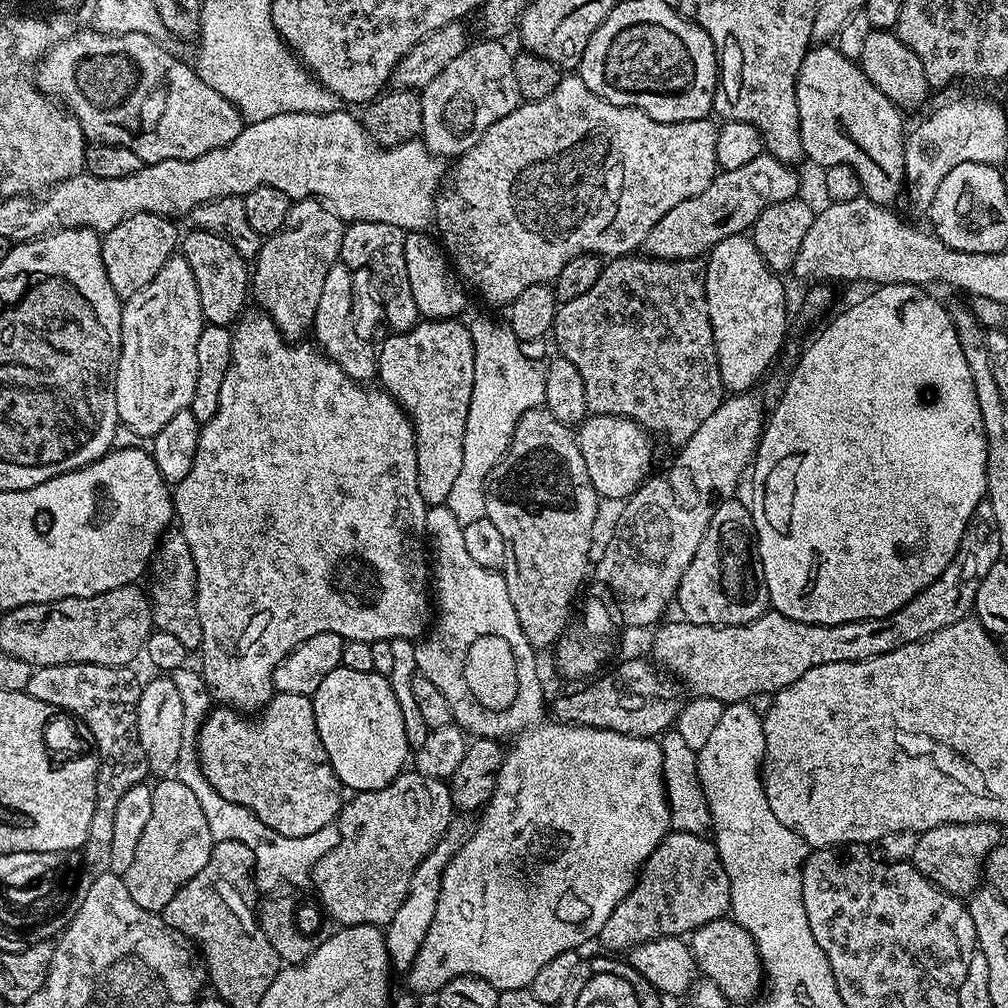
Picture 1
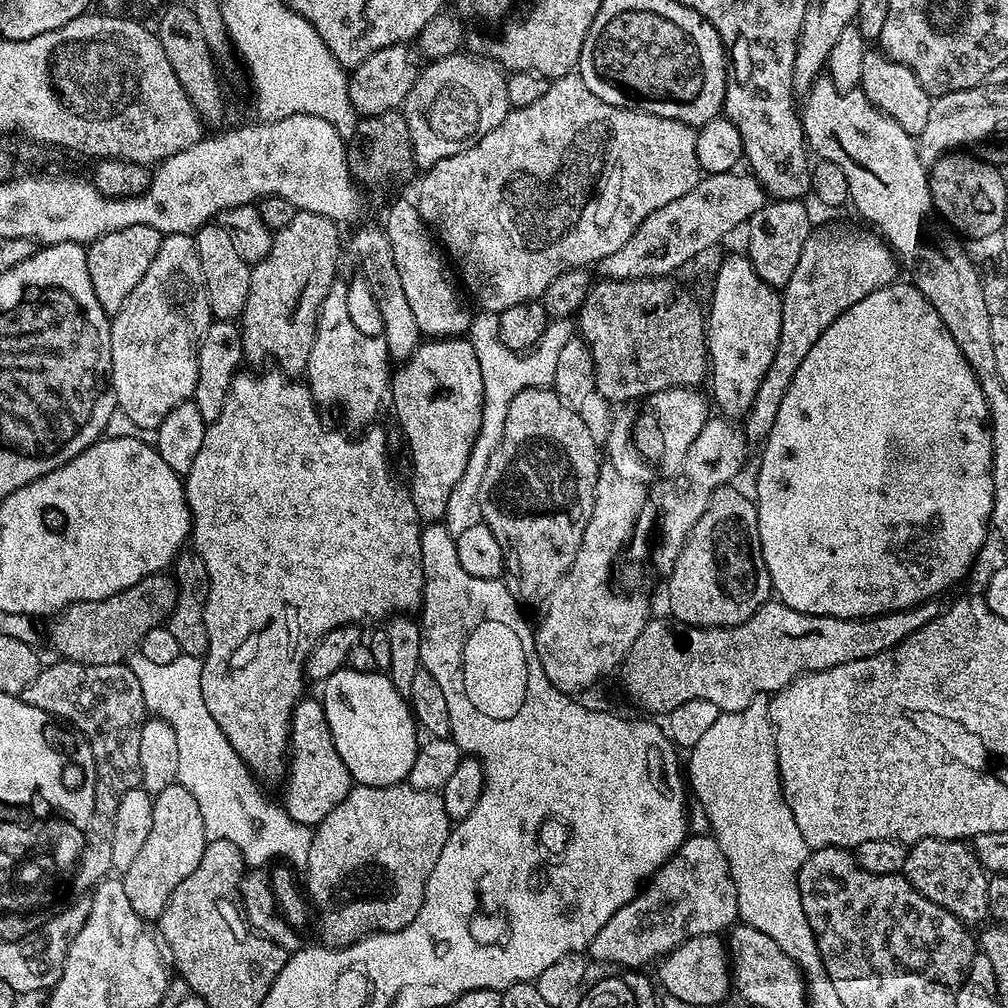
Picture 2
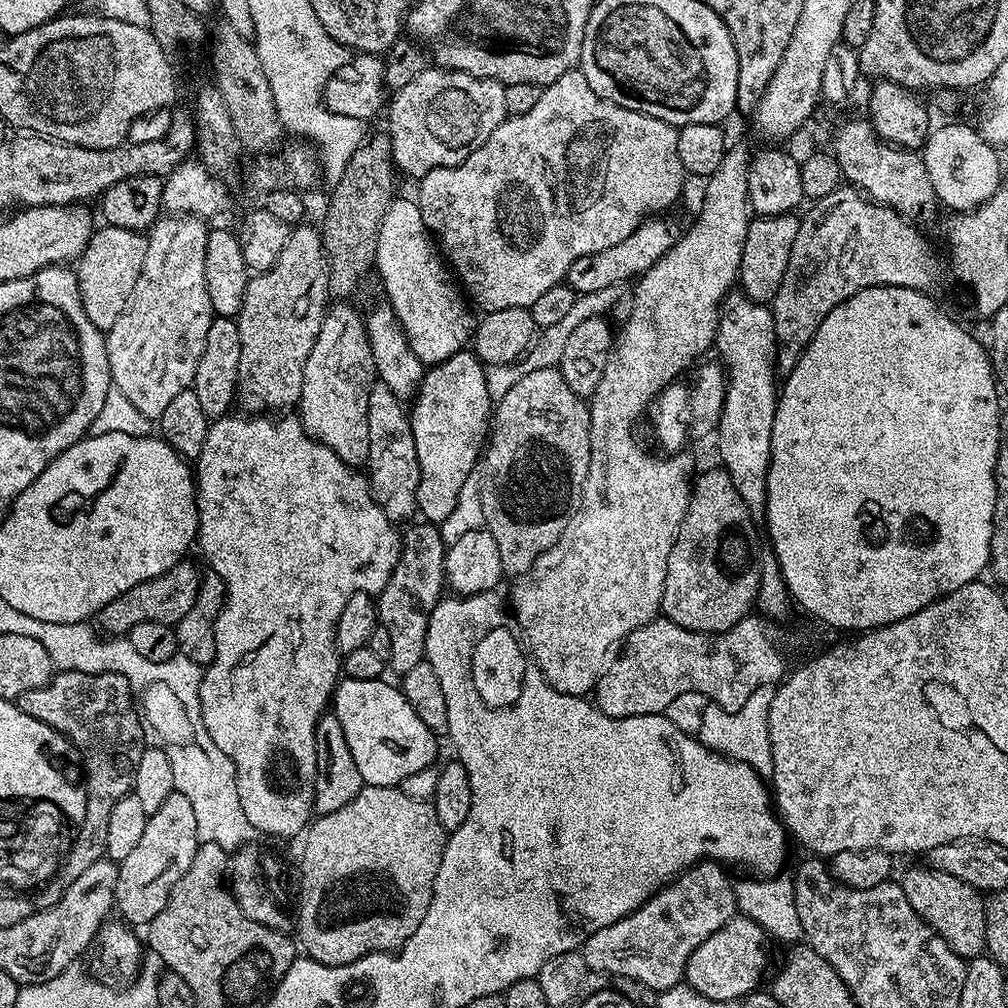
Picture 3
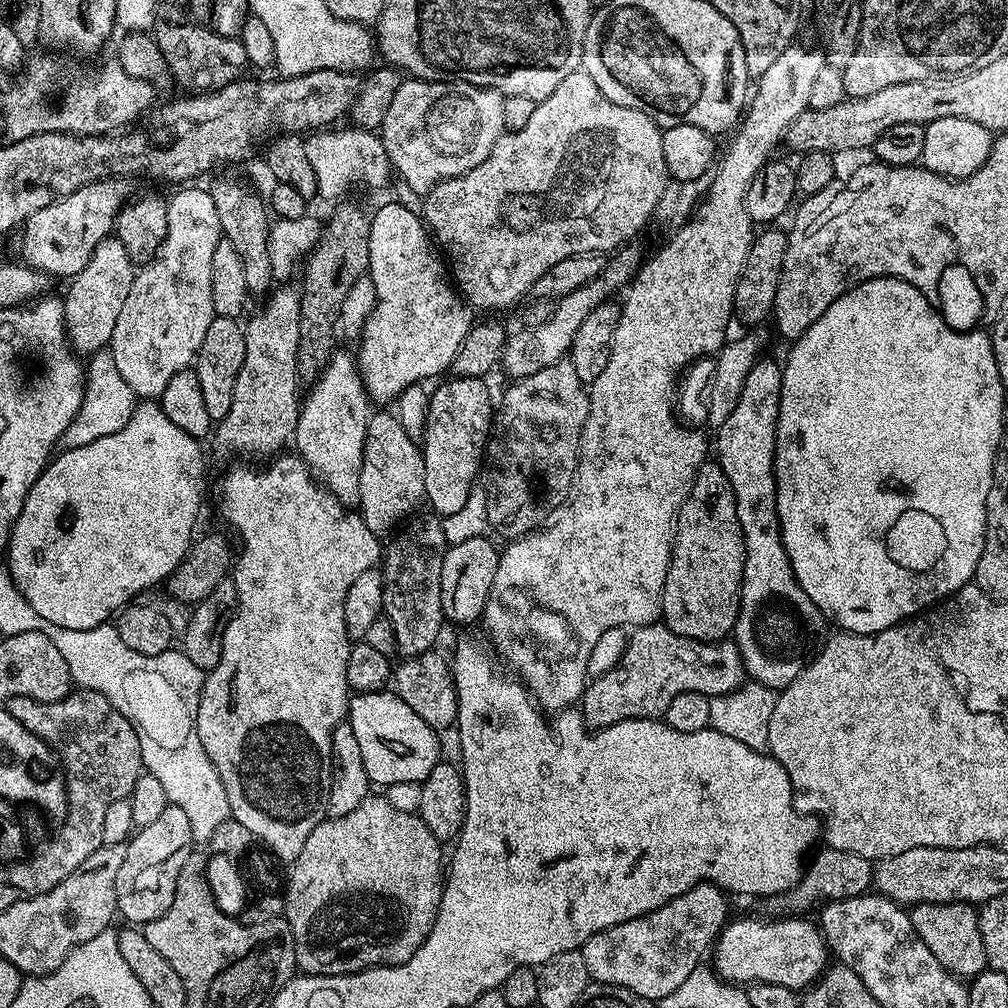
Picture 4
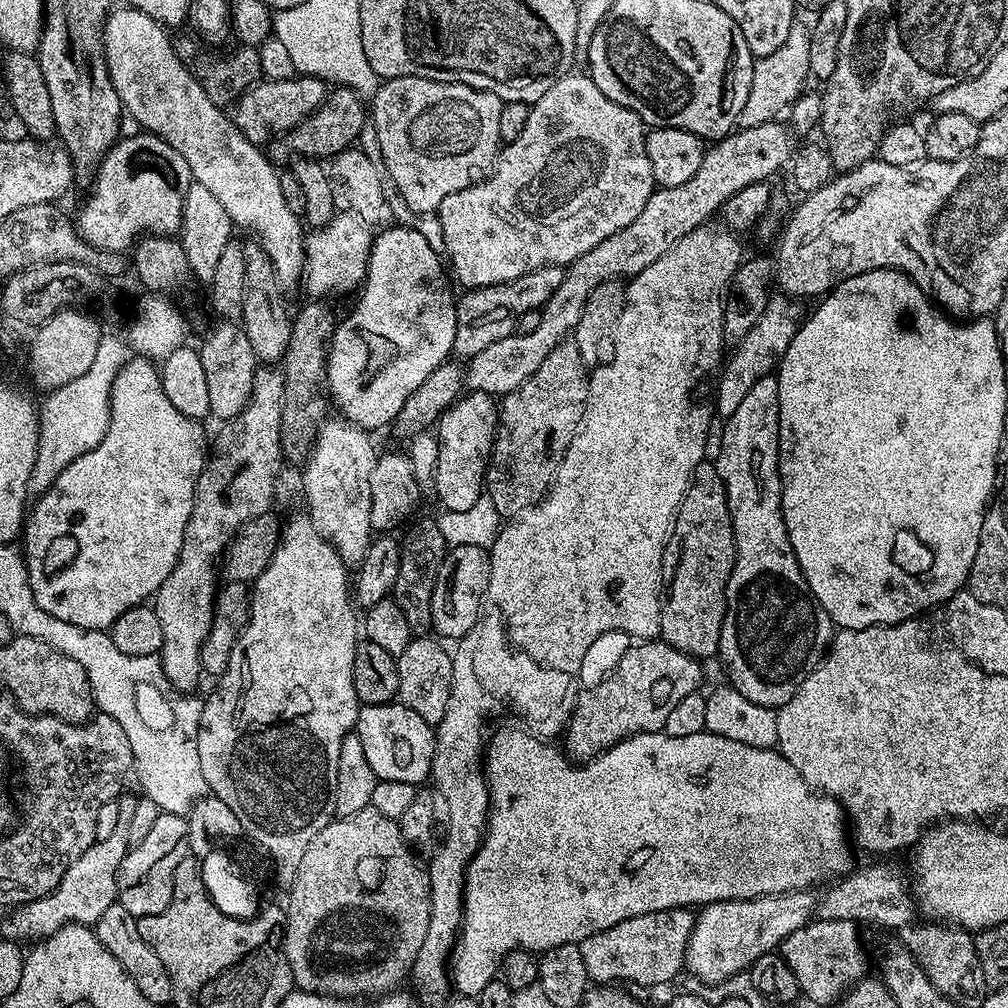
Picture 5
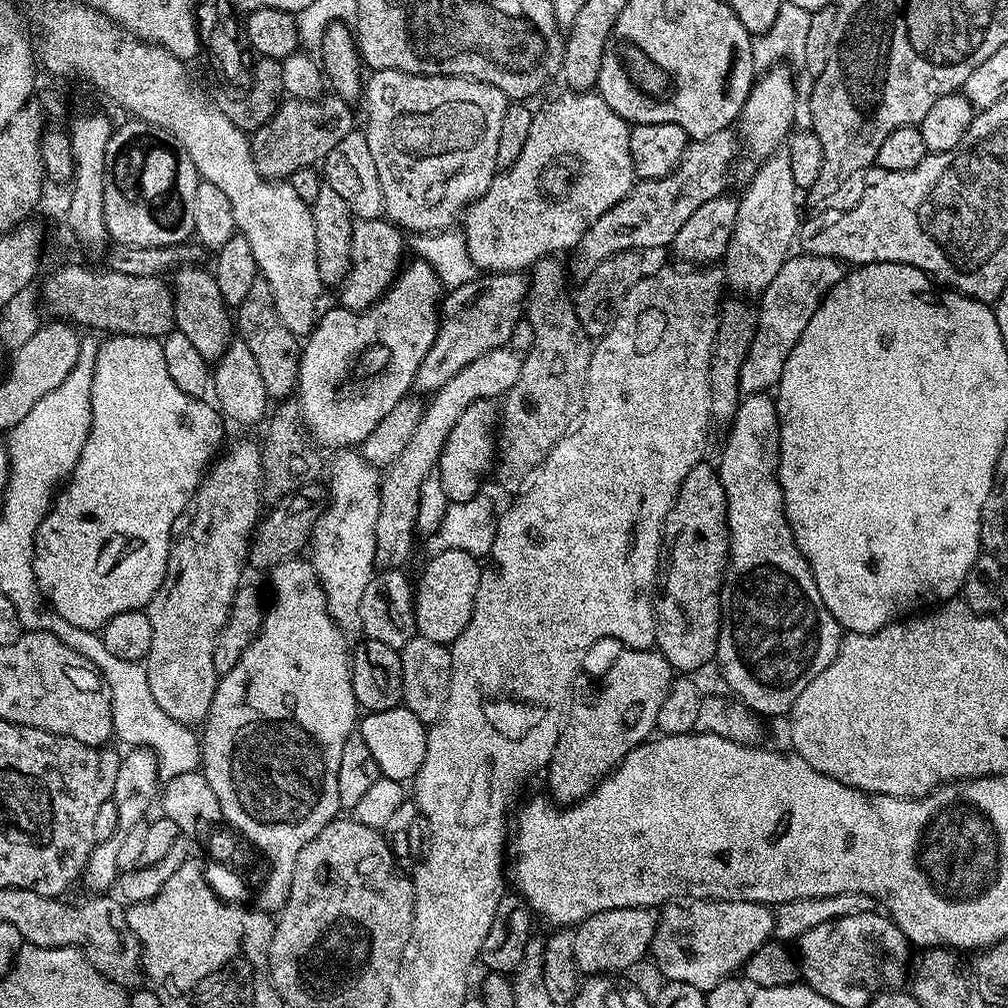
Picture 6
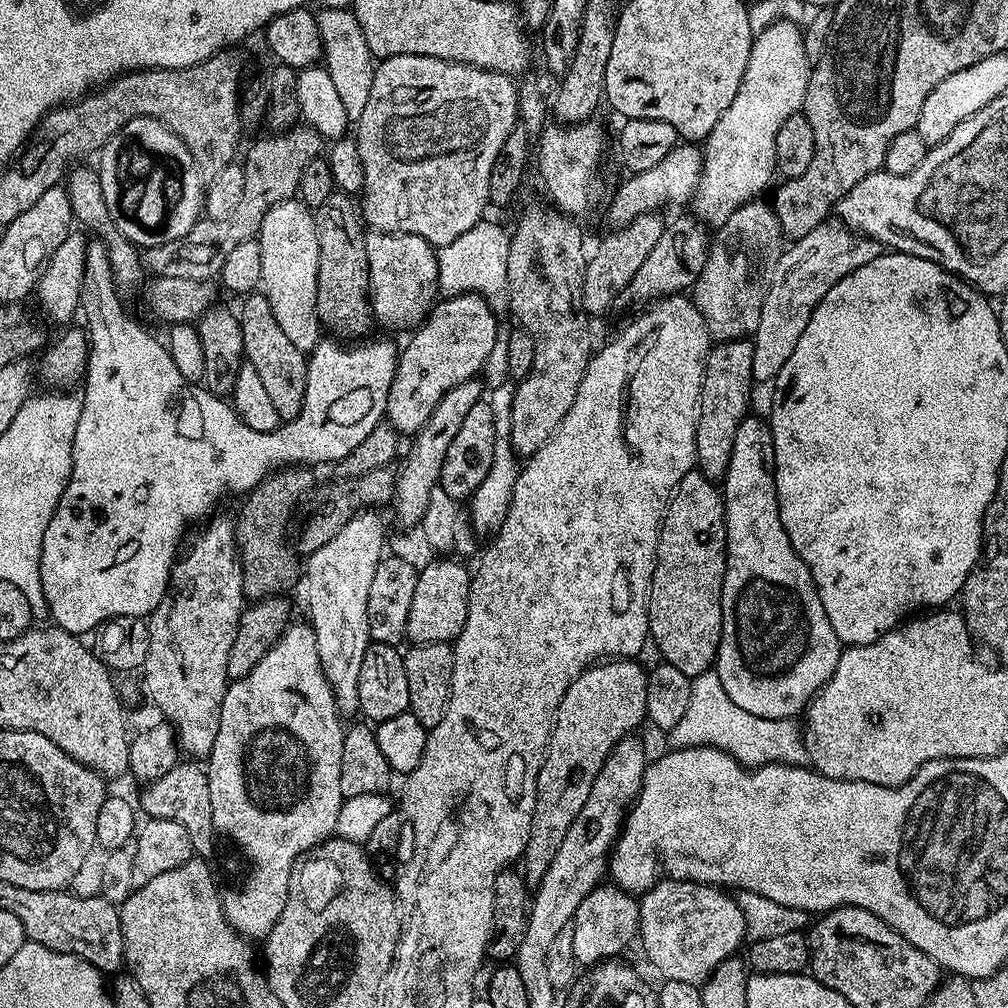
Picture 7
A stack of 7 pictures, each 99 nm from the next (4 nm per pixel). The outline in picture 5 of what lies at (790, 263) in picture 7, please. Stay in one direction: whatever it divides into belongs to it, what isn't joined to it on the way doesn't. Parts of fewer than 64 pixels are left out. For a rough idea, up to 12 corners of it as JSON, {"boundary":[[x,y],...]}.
{"boundary":[[769,295],[762,318],[719,369],[717,417],[777,371],[802,323],[799,303]]}

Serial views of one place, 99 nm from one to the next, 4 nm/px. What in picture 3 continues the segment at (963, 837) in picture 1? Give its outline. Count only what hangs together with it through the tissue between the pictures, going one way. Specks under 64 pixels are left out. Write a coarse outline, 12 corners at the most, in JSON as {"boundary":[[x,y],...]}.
{"boundary":[[931,866],[899,877],[954,954],[985,955],[985,897]]}

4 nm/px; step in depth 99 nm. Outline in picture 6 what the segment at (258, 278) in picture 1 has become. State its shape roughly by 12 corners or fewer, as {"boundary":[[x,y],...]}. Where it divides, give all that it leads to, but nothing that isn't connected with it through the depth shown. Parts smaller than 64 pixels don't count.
{"boundary":[[260,449],[200,481],[146,606],[150,694],[203,725],[262,516]]}

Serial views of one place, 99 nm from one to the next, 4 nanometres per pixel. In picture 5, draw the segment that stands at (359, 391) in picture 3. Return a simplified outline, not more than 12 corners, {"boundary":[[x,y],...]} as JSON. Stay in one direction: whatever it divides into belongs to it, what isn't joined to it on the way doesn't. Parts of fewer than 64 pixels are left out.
{"boundary":[[343,418],[316,429],[304,468],[312,524],[345,564],[374,539],[378,449]]}

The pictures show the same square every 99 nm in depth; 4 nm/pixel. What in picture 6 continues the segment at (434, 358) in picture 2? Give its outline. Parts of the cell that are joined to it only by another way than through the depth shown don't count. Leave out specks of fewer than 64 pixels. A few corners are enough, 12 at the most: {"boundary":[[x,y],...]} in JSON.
{"boundary":[[479,400],[454,422],[438,475],[453,505],[481,495],[498,408]]}

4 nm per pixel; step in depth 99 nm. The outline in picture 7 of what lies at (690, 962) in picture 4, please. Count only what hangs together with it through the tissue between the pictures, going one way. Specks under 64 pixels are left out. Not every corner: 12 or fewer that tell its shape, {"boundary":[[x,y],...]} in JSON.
{"boundary":[[609,884],[572,916],[577,965],[620,958],[640,934],[640,902]]}

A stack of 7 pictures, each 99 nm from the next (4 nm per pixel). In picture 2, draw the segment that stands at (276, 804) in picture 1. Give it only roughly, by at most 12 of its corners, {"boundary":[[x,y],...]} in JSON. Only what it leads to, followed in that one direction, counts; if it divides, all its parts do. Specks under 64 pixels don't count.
{"boundary":[[319,699],[288,731],[282,807],[315,826],[354,787]]}

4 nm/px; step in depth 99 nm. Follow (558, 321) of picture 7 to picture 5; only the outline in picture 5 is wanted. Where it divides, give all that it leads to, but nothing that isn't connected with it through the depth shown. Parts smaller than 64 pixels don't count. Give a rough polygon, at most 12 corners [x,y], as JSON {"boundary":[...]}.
{"boundary":[[565,338],[499,401],[486,494],[543,500],[584,417],[589,369]]}

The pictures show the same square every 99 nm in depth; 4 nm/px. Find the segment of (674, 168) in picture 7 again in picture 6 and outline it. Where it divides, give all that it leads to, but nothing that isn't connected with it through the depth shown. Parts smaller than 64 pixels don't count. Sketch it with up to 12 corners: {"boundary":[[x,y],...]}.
{"boundary":[[737,137],[692,140],[571,248],[571,279],[619,252],[667,249],[725,195]]}

